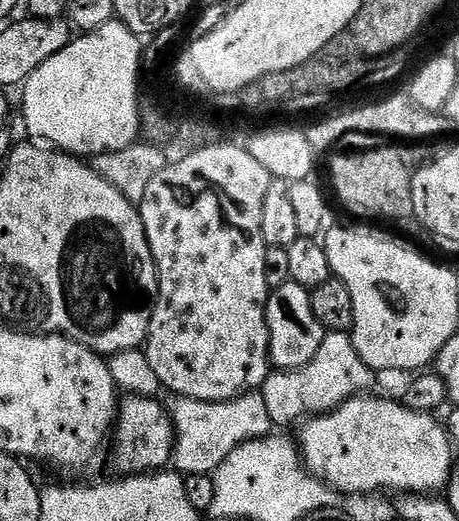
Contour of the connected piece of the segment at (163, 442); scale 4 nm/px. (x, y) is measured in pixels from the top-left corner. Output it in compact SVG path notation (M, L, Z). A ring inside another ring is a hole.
M126 396L121 399L112 431L114 451L110 454L119 475L148 474L171 465L174 457L174 424L171 411L160 403L158 398Z

